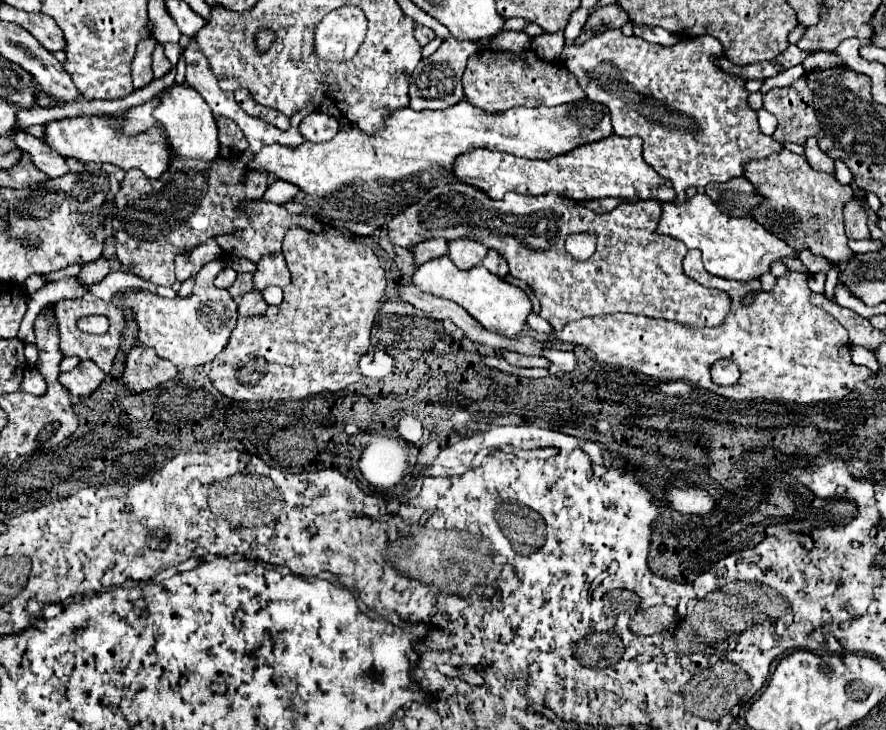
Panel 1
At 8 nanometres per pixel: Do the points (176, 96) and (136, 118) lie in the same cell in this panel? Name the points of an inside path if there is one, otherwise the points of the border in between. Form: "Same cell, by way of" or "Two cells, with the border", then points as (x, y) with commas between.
Two cells, with the border (157, 123), (157, 120), (156, 118), (154, 118), (153, 113), (154, 110), (159, 106), (159, 103), (161, 102), (161, 99), (159, 98)

